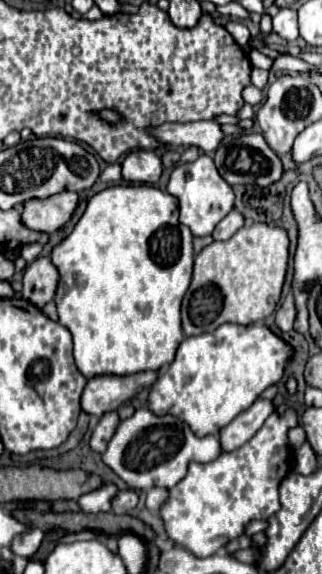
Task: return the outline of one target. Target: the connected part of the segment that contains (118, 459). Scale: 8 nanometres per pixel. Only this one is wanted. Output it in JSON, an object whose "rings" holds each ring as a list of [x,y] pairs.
{"rings":[[[137,408],[131,418],[119,422],[103,454],[103,462],[131,488],[151,490],[155,486],[163,486],[163,488],[177,486],[185,478],[187,466],[191,462],[201,462],[201,464],[213,462],[221,454],[223,448],[217,436],[199,438],[189,428],[189,424],[177,416],[171,414],[157,416],[149,408]]]}

